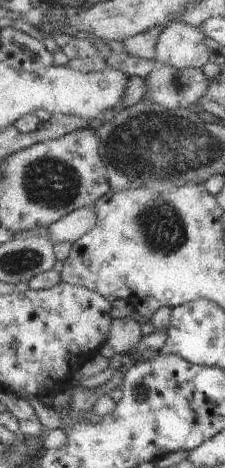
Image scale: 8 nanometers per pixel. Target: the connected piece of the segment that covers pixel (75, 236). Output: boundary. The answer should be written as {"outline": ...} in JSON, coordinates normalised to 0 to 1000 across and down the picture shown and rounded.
{"outline":[[[422,440],[342,447],[209,485],[227,515],[249,521],[311,517],[324,521],[427,485],[436,459]]]}

